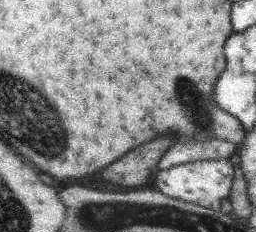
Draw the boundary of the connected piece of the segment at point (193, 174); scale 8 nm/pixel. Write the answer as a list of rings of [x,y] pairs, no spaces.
[[[208,159],[192,164],[180,164],[179,166],[160,170],[154,185],[156,191],[188,203],[196,203],[208,209],[220,210],[223,199],[230,198],[234,166],[228,159]]]

